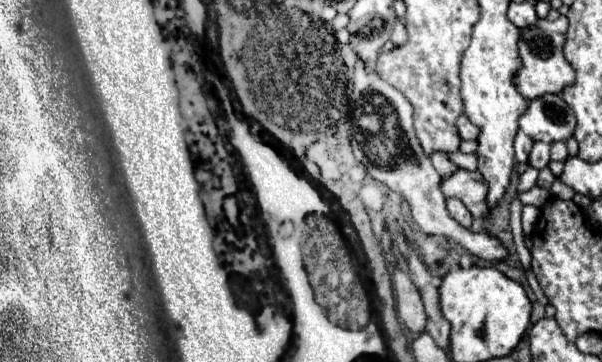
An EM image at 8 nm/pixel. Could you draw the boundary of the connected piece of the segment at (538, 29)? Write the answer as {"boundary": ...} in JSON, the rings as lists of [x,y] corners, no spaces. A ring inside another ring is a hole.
{"boundary":[[[559,16],[557,20],[539,18],[533,26],[527,26],[521,30],[519,38],[519,58],[521,68],[513,76],[513,84],[519,90],[519,94],[527,100],[539,98],[539,94],[559,94],[567,82],[575,82],[575,70],[567,66],[567,60],[563,58],[563,38],[567,32],[567,18]]]}

